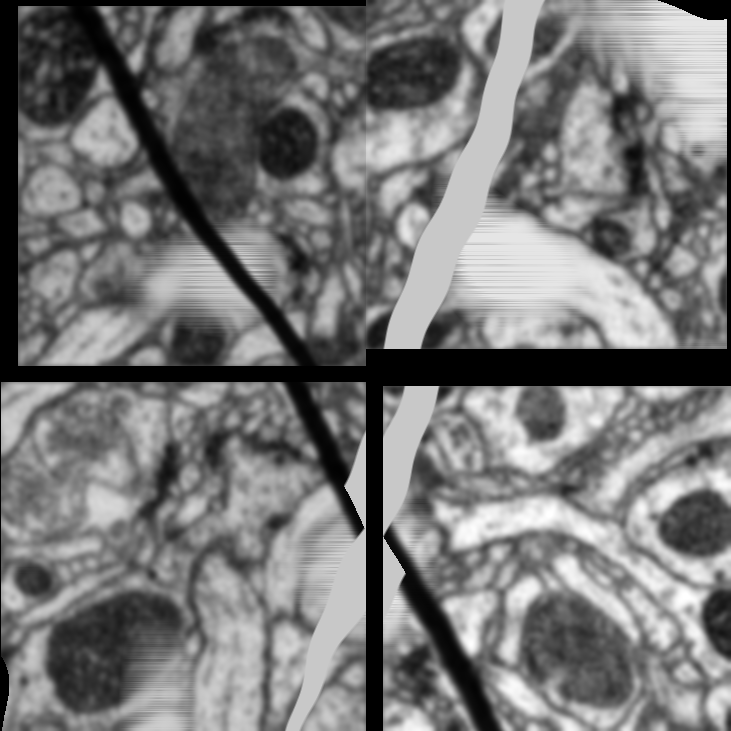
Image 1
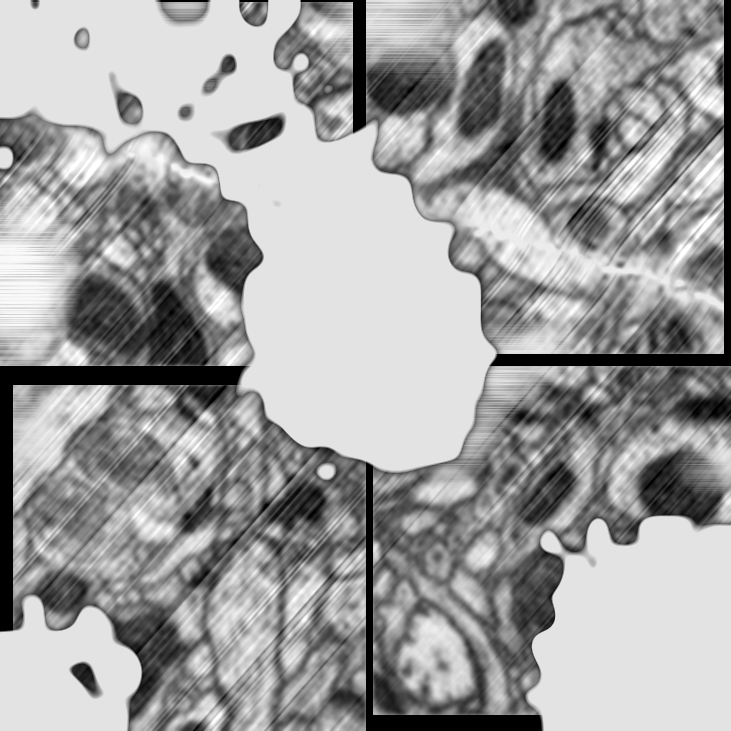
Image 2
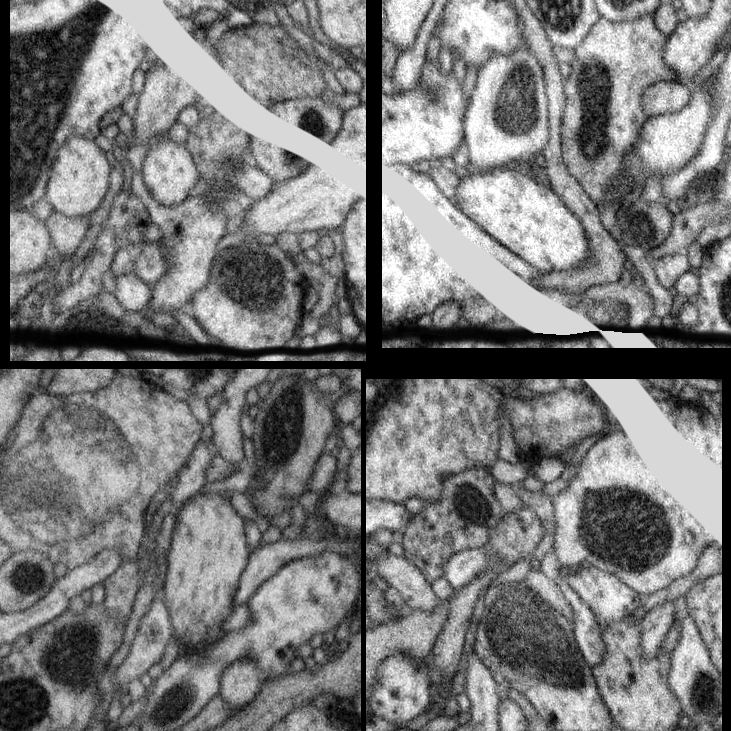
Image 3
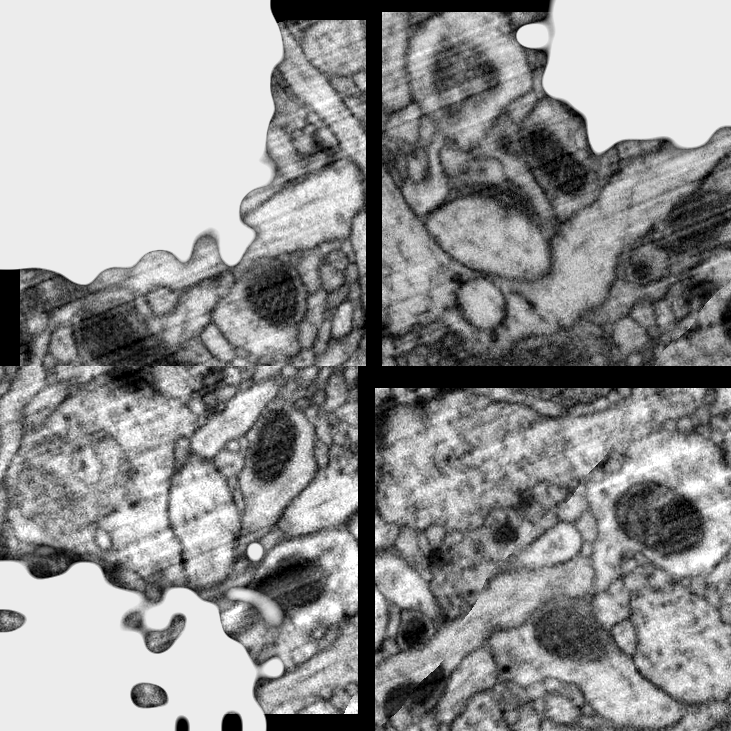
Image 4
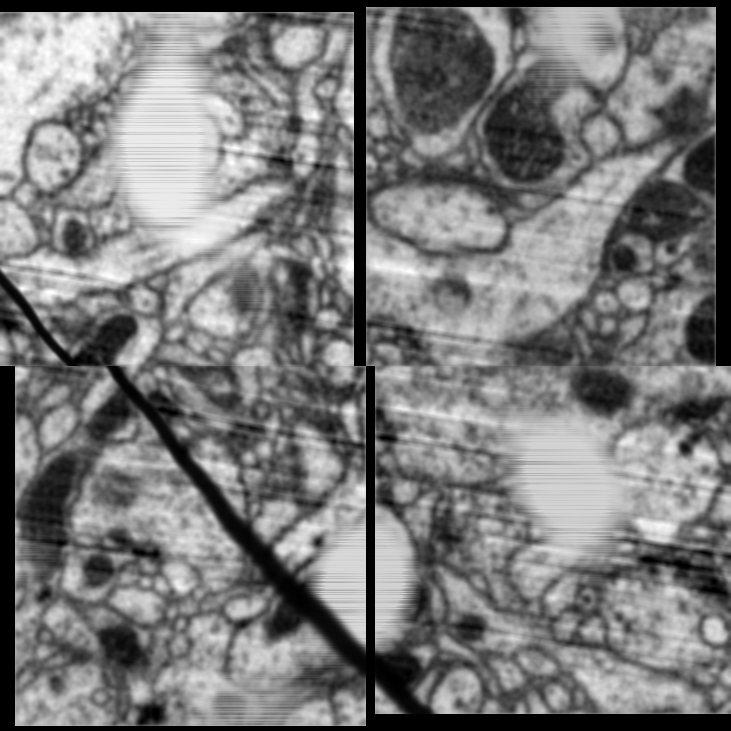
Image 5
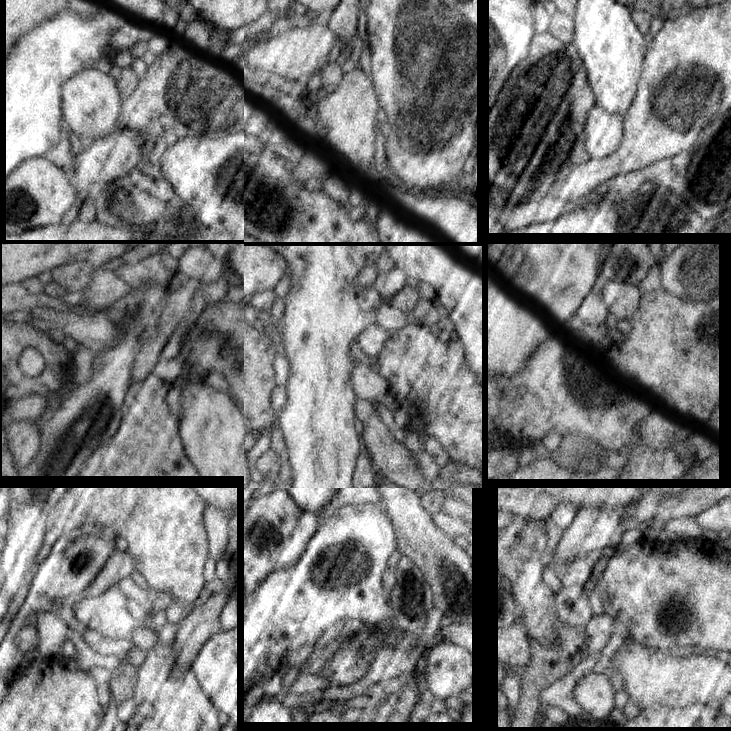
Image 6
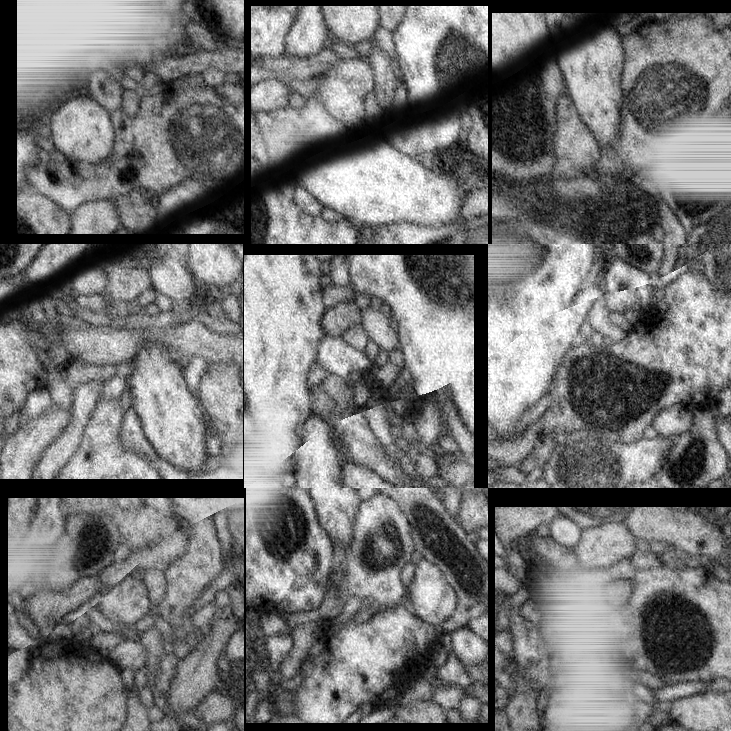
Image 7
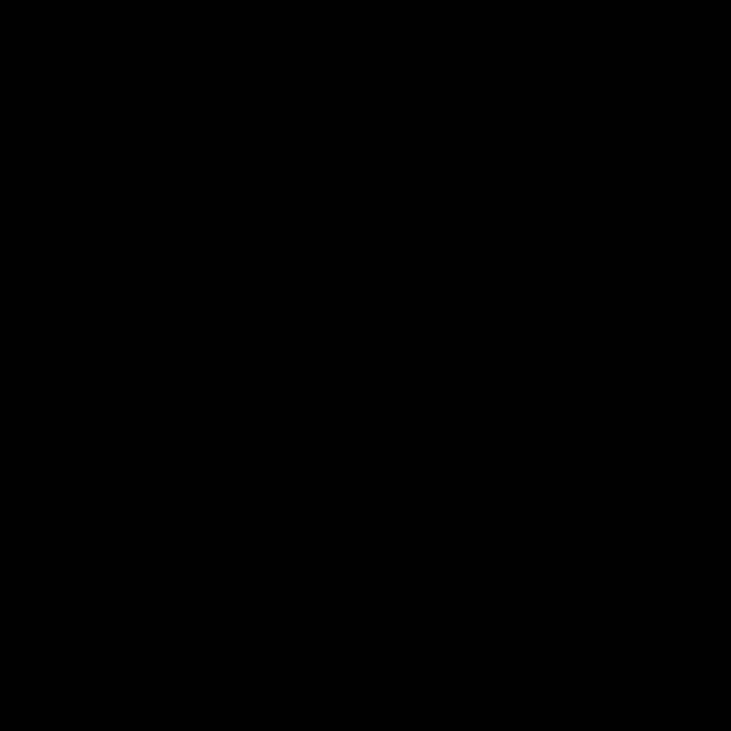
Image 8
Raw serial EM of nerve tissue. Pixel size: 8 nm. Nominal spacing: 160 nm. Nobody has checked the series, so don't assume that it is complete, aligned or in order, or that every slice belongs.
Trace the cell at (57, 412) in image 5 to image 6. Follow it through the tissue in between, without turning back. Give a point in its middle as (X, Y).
(25, 438)

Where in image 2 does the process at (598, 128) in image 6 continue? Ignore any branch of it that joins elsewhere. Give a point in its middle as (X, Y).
(636, 100)

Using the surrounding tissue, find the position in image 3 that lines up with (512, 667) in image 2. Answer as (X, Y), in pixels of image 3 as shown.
(476, 693)

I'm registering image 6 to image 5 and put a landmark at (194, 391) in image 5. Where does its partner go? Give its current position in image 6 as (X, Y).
(203, 359)

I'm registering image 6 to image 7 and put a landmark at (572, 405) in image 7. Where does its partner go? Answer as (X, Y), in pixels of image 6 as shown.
(564, 395)

